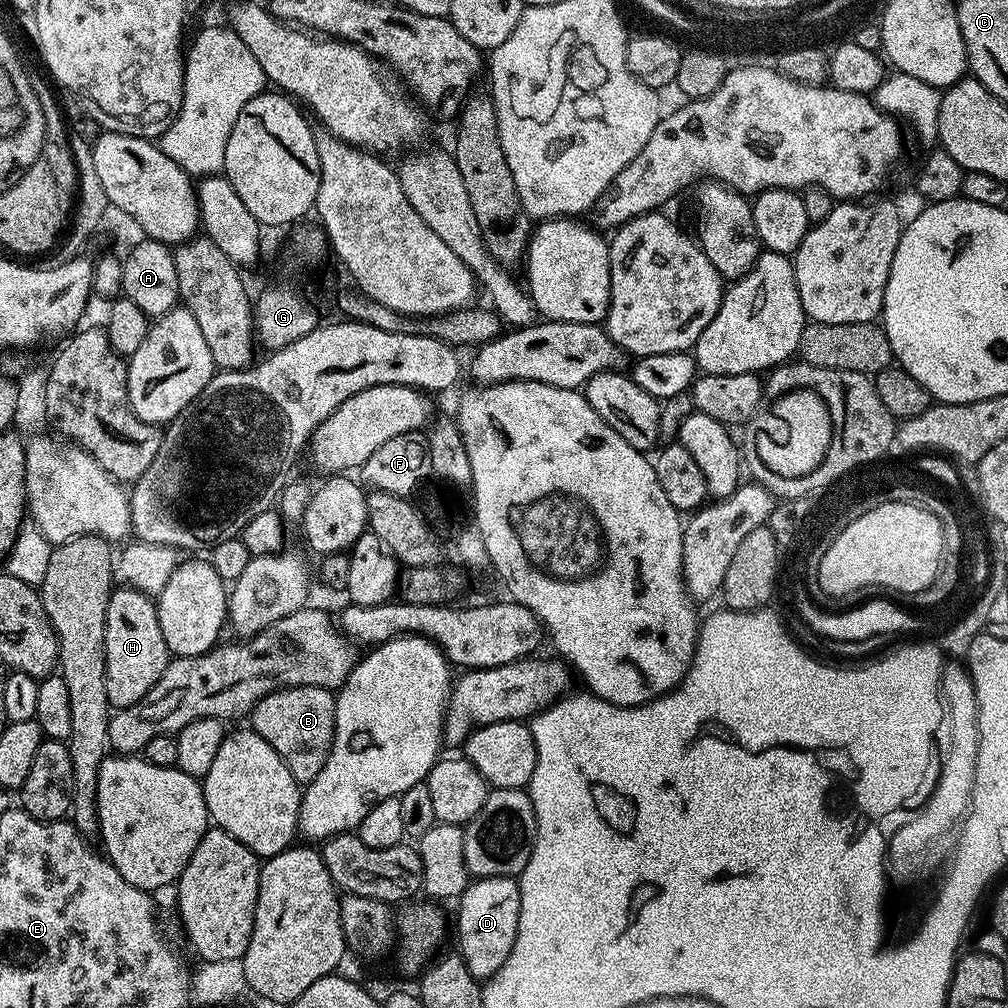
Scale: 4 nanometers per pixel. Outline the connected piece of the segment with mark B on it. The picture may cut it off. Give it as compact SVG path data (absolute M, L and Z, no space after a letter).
M282 688L263 696L250 713L252 731L266 738L272 749L296 779L297 785L306 786L318 778L318 770L326 766L336 733L336 698L327 688Z

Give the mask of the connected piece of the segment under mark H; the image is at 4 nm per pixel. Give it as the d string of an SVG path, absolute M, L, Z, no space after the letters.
M117 587L112 593L106 610L104 649L106 650L106 694L110 698L113 709L135 706L142 698L146 698L154 682L162 678L162 670L166 670L170 659L166 638L162 638L162 626L158 626L156 600L133 588Z

